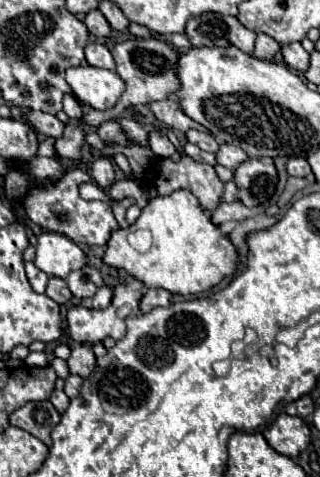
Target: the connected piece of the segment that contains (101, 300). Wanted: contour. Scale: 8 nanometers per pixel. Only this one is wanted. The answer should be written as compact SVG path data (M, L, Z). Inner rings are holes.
M103 285L103 287L99 287L99 291L95 293L95 297L85 299L83 305L85 305L85 307L91 307L91 309L105 309L105 307L111 303L111 299L113 299L113 291Z

